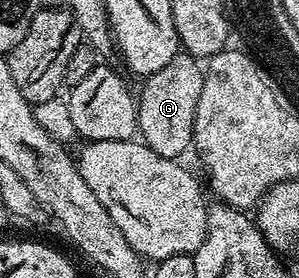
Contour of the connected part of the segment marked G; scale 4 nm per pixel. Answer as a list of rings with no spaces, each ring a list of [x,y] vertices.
[[[181,49],[176,52],[158,73],[150,73],[138,87],[138,102],[136,105],[136,126],[139,138],[158,157],[179,160],[180,154],[187,147],[193,146],[192,130],[194,117],[198,109],[198,97],[202,97],[202,81],[205,68],[201,60]]]

